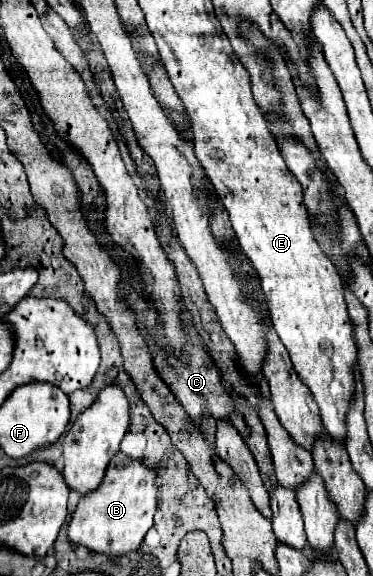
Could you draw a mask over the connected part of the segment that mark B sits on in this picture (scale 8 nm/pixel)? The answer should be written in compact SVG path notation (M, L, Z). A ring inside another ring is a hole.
M117 454L107 468L107 476L99 486L99 492L91 492L87 500L79 500L67 528L69 542L85 546L93 554L103 554L109 560L137 552L145 534L153 526L153 514L157 510L155 478L155 472L143 462Z

